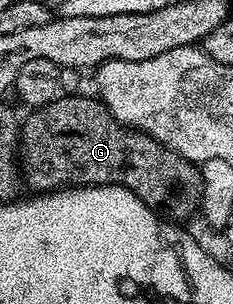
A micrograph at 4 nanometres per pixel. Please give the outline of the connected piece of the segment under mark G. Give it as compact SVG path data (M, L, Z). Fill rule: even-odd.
M62 95L56 101L47 103L43 107L32 110L29 118L22 120L19 125L19 165L23 170L23 181L33 191L52 191L62 187L80 187L82 185L118 185L127 191L131 191L149 209L156 211L160 216L174 222L184 222L184 217L198 212L201 203L201 170L186 157L181 157L175 151L171 151L163 143L159 143L154 137L151 139L139 139L137 135L127 135L115 129L115 125L101 117L97 123L103 123L101 129L81 129L81 131L53 131L45 129L47 119L51 115L67 115L67 107L73 105L73 95Z

